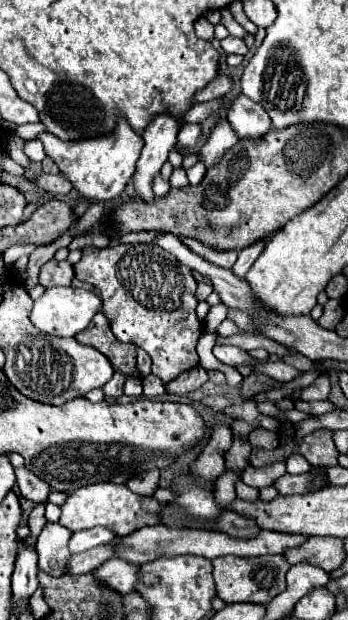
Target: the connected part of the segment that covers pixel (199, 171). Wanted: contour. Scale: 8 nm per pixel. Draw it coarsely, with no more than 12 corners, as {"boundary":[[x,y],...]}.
{"boundary":[[201,161],[187,169],[191,185],[201,183],[205,177],[205,167]]}

